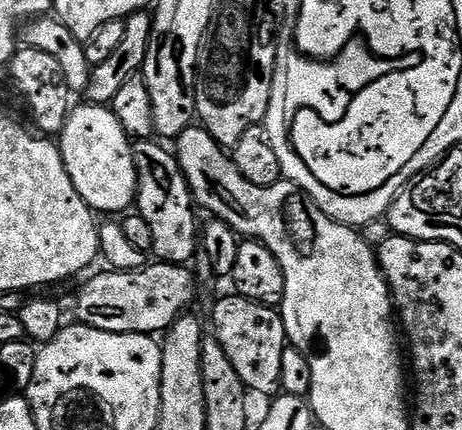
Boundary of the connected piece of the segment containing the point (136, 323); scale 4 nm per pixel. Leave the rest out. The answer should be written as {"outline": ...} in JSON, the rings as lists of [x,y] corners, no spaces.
{"outline":[[[159,261],[149,262],[147,265],[135,270],[135,271],[114,271],[111,269],[104,269],[101,275],[96,275],[93,279],[85,278],[83,280],[84,288],[76,295],[76,316],[74,316],[75,322],[86,323],[89,327],[94,329],[102,329],[106,333],[142,333],[143,335],[155,336],[156,331],[159,333],[167,332],[168,328],[172,326],[175,319],[179,319],[181,315],[185,314],[189,310],[188,307],[192,303],[192,298],[196,295],[196,283],[198,284],[198,279],[195,274],[192,275],[188,272],[189,268],[187,266],[178,263],[162,263]]]}

